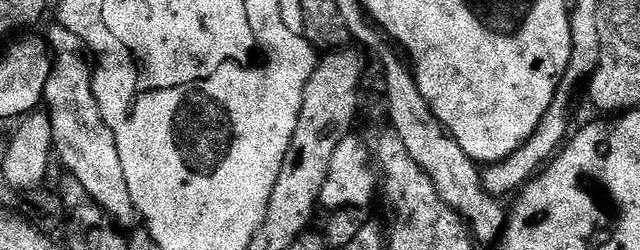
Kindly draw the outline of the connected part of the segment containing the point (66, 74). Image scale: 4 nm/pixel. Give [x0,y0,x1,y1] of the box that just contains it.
[44,24,138,227]

